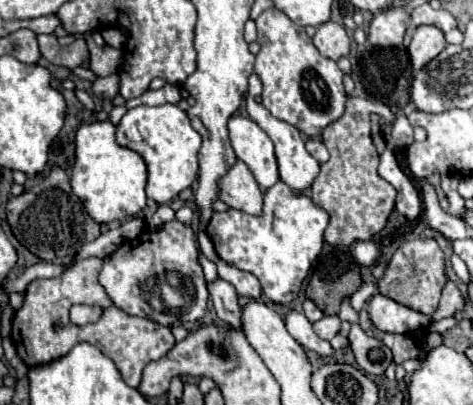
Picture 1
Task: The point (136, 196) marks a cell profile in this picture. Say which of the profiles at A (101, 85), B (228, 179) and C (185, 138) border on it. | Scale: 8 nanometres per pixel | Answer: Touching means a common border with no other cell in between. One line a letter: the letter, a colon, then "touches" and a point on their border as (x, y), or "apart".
A: apart
B: apart
C: touches (140, 156)

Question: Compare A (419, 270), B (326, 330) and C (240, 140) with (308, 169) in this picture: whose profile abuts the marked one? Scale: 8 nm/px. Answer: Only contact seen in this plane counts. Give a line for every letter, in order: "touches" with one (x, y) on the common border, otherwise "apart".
A: apart
B: apart
C: touches (270, 140)

